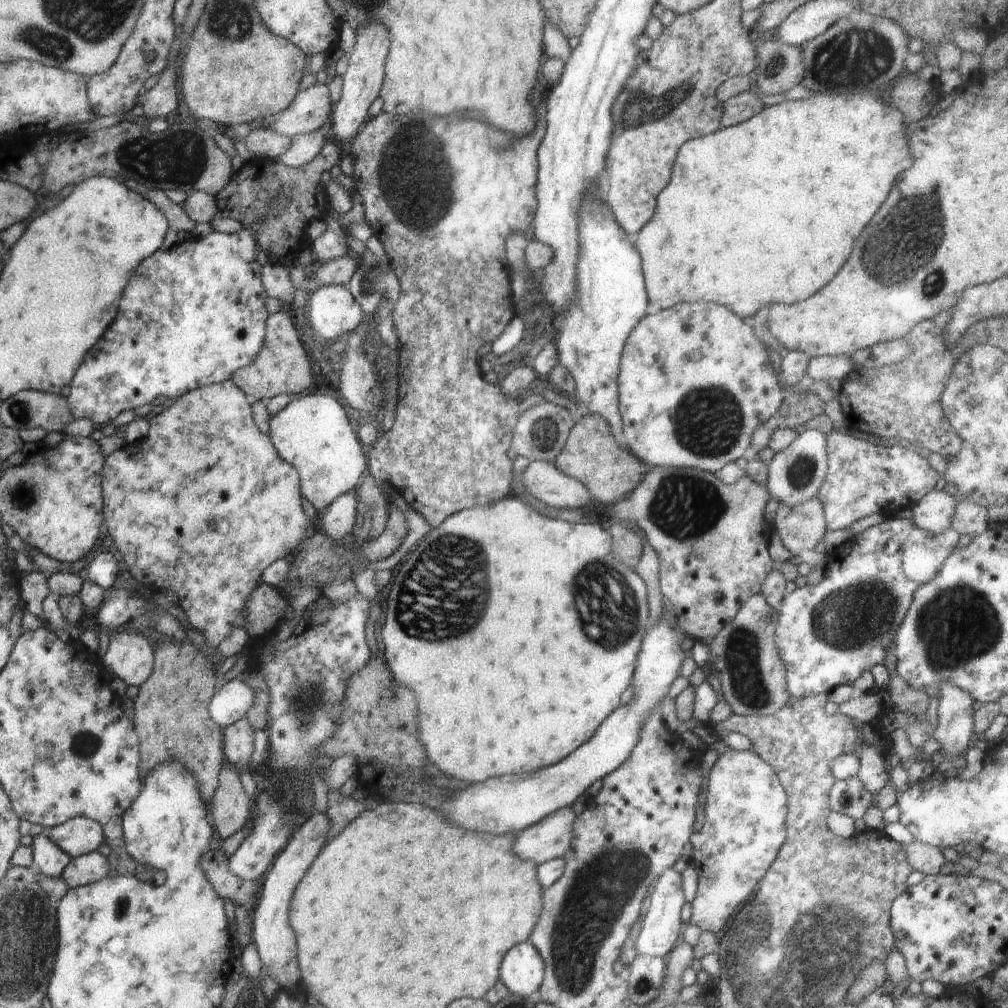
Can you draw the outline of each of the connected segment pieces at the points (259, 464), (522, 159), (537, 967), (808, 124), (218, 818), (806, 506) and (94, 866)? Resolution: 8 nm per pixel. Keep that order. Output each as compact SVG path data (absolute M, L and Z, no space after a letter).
M231 380L209 384L202 388L195 388L173 399L172 406L168 406L148 420L148 438L142 438L126 445L108 455L104 461L104 516L108 542L116 546L122 554L122 564L125 565L134 580L140 585L150 588L154 592L168 590L178 596L177 604L182 606L190 626L202 632L208 644L218 646L235 628L244 628L246 618L246 602L250 592L262 582L262 572L275 560L289 557L290 552L309 536L312 532L311 520L306 517L302 509L302 494L298 471L289 462L281 459L272 444L269 435L260 432L254 424L251 400Z
M542 104L536 112L536 126L526 136L510 138L510 134L490 128L480 120L454 120L450 118L436 118L426 112L416 112L412 116L390 116L383 110L374 118L368 118L359 128L356 136L344 148L353 158L355 182L354 190L365 210L367 224L377 236L386 250L391 269L395 272L400 283L400 297L394 304L392 318L398 334L400 352L400 371L397 374L397 402L396 418L392 428L380 433L379 439L367 450L368 466L366 473L383 484L388 482L396 492L406 500L410 509L422 514L422 518L431 528L439 526L443 520L455 512L478 507L500 501L512 493L512 460L508 457L508 450L512 446L512 431L520 418L520 399L512 399L502 394L498 384L488 384L483 378L478 358L478 350L488 342L494 342L512 318L516 315L516 303L510 292L510 267L505 250L506 240L512 232L529 233L537 209L537 150L546 132L546 106Z
M528 940L512 946L500 965L499 980L511 994L536 997L544 978L544 963L540 953Z
M875 92L861 93L861 94L824 94L824 93L810 93L808 97L796 100L785 100L779 104L773 106L764 106L763 109L749 118L747 121L741 122L738 125L730 127L721 127L712 134L696 137L685 141L682 146L679 146L676 160L674 160L673 173L670 177L670 182L660 191L657 196L657 205L654 212L654 216L638 231L638 239L635 242L636 252L640 254L641 269L645 280L645 288L649 303L654 304L656 308L672 308L674 304L680 302L698 302L698 300L712 300L712 302L720 302L724 306L728 306L734 314L738 314L740 318L750 318L754 316L760 308L776 302L776 304L794 304L794 302L800 302L800 300L806 300L808 296L812 296L814 292L818 292L820 288L824 288L828 284L836 273L844 266L848 256L854 248L854 243L858 234L864 230L864 226L870 222L870 218L874 216L874 212L880 208L880 204L884 202L884 198L888 196L892 184L898 181L899 176L908 170L914 164L912 154L910 154L910 148L908 148L908 140L906 140L906 134L904 134L905 125L903 122L903 114L893 106L891 100Z
M225 764L220 769L218 786L216 787L213 798L210 800L209 807L212 810L212 822L214 828L218 832L218 836L226 842L230 836L234 836L236 832L242 830L250 823L251 810L250 798L246 795L240 781L240 770L233 766Z
M817 496L794 508L781 502L773 522L784 547L794 555L814 550L827 531L823 504Z
M96 850L79 857L70 857L70 862L62 871L61 877L69 888L76 888L98 882L108 876L110 869L108 859Z

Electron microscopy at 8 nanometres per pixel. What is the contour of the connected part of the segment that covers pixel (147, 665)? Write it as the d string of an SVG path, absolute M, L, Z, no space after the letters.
M119 631L109 636L109 646L102 657L103 664L128 685L142 686L150 672L154 653L144 635Z

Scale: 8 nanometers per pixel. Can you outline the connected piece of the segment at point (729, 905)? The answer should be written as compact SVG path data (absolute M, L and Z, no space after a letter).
M727 749L719 754L712 766L706 785L704 803L704 825L690 836L692 855L690 864L698 874L698 888L692 904L692 916L688 922L702 930L721 934L726 924L734 917L747 899L754 894L755 887L764 878L766 871L774 862L784 844L784 820L788 808L788 796L770 764L764 762L754 751Z

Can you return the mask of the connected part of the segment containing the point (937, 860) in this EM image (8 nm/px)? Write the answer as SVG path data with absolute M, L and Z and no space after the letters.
M913 840L905 845L908 864L914 871L925 875L940 873L945 865L945 858L941 849L929 844Z

